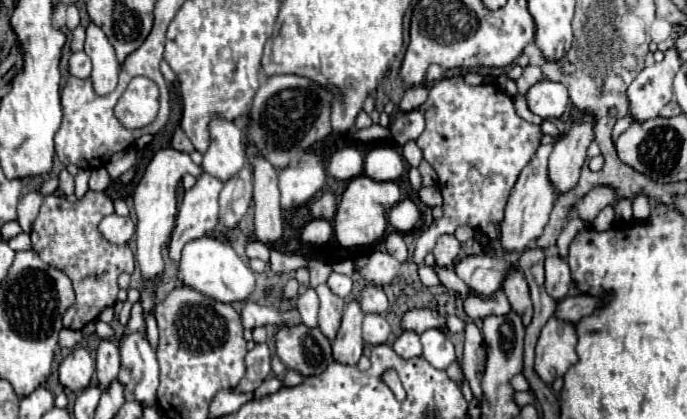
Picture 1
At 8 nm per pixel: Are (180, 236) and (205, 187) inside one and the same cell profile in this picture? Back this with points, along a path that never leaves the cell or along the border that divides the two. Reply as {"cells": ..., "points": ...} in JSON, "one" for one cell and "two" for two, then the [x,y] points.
{"cells":"one","points":[[178,232],[199,209]]}

